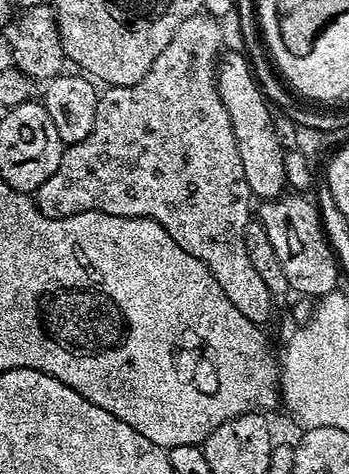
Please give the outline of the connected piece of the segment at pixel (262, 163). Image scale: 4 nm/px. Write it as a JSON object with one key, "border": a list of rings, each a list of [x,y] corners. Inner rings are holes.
{"border":[[[227,54],[219,63],[216,80],[223,103],[231,114],[232,127],[238,140],[238,154],[242,156],[242,168],[246,172],[246,184],[250,184],[257,199],[279,198],[286,190],[287,178],[283,170],[286,147],[281,144],[280,133],[276,131],[277,119],[272,118],[273,107],[258,85],[258,78],[252,75],[247,60],[240,54]]]}

